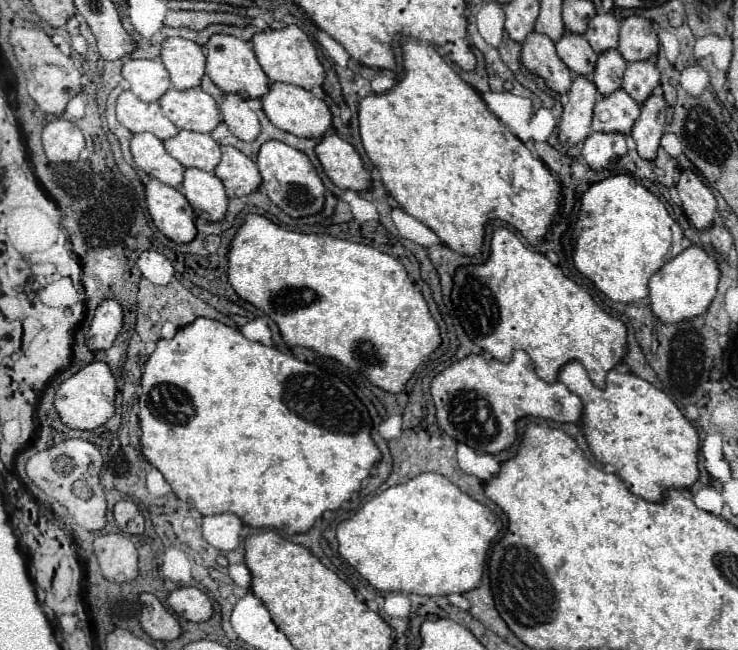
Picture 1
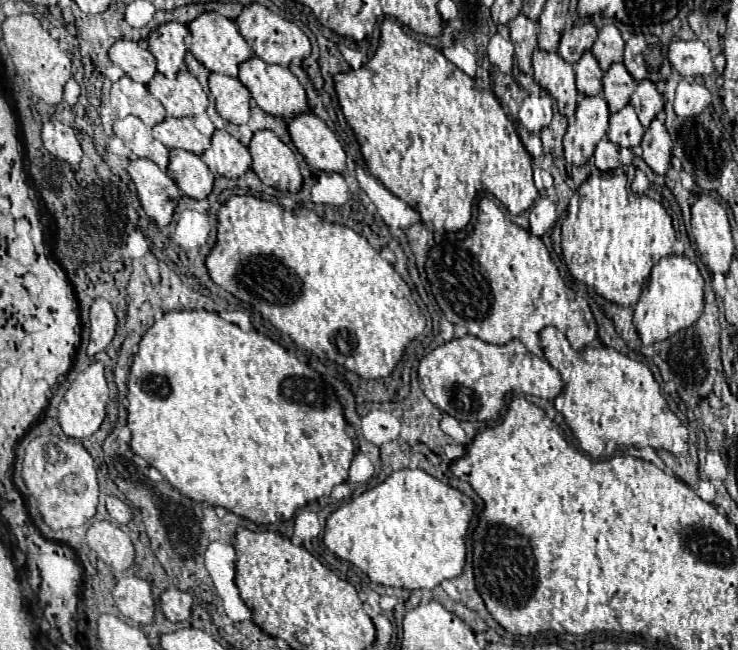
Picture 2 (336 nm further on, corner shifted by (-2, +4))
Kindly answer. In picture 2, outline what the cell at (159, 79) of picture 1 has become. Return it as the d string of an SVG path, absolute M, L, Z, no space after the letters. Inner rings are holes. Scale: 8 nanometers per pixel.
M127 39L115 41L109 49L109 59L113 61L113 65L123 69L133 81L143 85L147 85L151 77L157 73L155 57L137 41Z

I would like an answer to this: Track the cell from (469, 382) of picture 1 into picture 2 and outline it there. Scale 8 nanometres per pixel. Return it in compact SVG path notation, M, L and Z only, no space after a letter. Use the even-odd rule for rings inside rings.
M473 335L451 339L427 353L419 361L417 379L425 397L457 421L493 419L503 407L503 397L509 391L555 399L563 389L561 375L543 357L529 353L521 341L513 339L505 345L491 345Z

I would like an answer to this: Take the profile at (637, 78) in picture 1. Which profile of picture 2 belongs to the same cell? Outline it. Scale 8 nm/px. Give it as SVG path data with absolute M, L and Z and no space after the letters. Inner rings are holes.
M639 81L635 93L631 95L631 105L633 105L633 109L635 109L641 125L647 129L649 123L663 109L663 95L655 89L655 83L651 83L651 81Z

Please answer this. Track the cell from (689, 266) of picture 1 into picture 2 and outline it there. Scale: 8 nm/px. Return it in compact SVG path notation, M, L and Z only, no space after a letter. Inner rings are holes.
M667 255L657 261L651 269L651 275L645 283L645 293L641 293L635 313L633 325L639 333L643 345L653 345L657 341L665 341L673 333L687 329L697 321L703 309L703 277L695 263L691 263L685 255Z

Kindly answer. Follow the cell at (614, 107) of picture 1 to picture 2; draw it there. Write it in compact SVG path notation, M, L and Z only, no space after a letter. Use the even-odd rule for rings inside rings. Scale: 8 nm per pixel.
M627 105L625 109L613 113L611 119L609 119L607 137L609 137L609 141L613 141L621 147L627 147L627 149L637 147L643 139L643 133L645 133L645 129L639 123L637 113L631 105Z

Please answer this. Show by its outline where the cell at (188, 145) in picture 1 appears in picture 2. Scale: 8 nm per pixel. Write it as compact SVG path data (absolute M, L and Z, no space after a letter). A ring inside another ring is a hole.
M165 117L153 129L153 137L159 139L167 149L181 147L195 155L201 155L209 147L209 137L197 131L191 117Z

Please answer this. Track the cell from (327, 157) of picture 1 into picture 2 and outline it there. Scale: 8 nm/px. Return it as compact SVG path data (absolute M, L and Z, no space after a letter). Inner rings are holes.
M299 113L287 123L287 131L293 145L311 167L343 173L345 151L325 121L313 113Z

